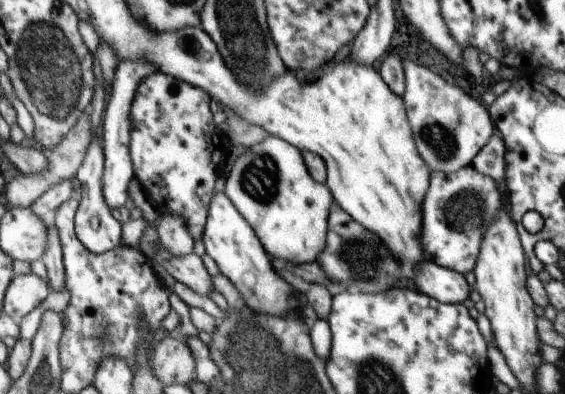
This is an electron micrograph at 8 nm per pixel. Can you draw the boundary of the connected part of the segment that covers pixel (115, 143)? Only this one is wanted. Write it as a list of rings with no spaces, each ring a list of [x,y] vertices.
[[[136,58],[136,62],[128,60],[124,66],[120,66],[115,76],[115,84],[110,84],[110,100],[105,104],[102,124],[102,144],[104,144],[104,174],[102,174],[102,194],[112,211],[122,207],[128,200],[130,182],[135,177],[135,167],[132,166],[130,145],[132,130],[135,129],[132,119],[132,98],[136,98],[136,90],[140,88],[140,82],[150,74],[156,74],[156,66]]]

